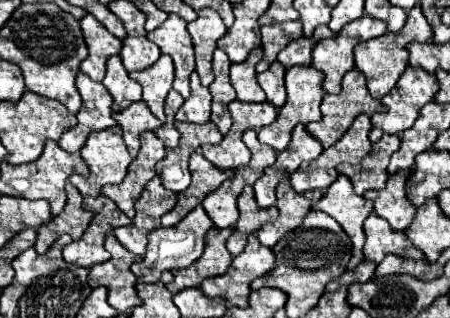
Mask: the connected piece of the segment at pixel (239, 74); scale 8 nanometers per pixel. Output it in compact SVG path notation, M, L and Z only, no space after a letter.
M255 48L251 56L241 64L231 64L231 84L237 92L237 98L243 102L265 102L265 92L257 84L255 66L263 58L263 50Z

